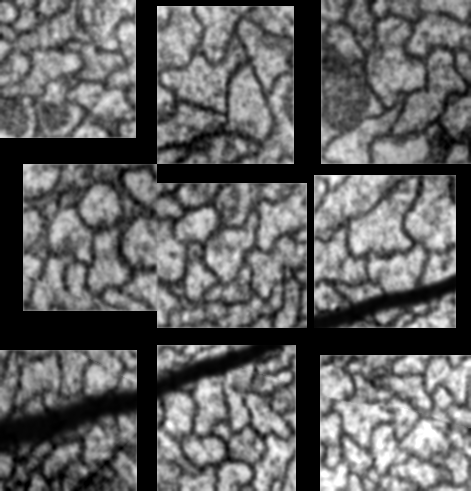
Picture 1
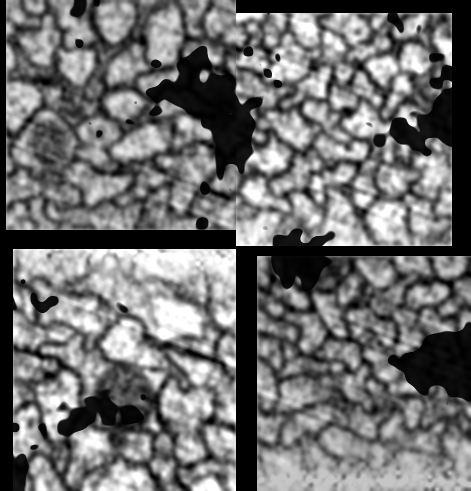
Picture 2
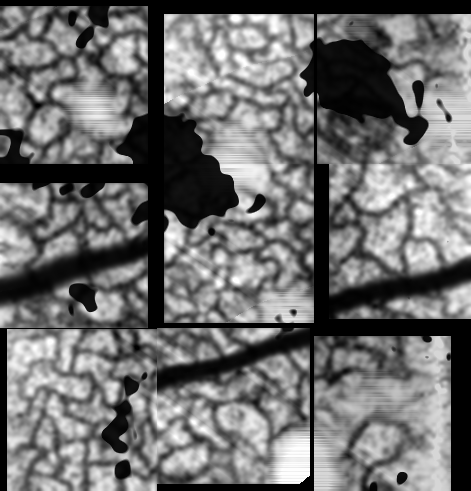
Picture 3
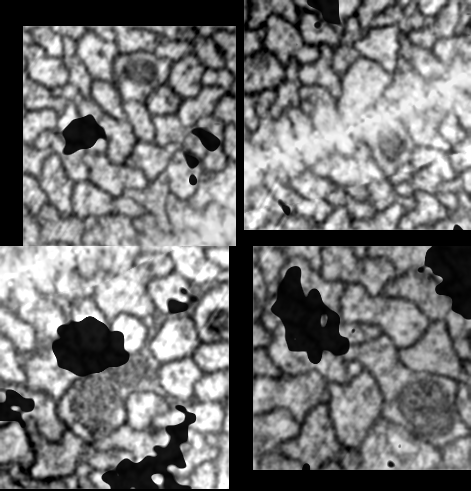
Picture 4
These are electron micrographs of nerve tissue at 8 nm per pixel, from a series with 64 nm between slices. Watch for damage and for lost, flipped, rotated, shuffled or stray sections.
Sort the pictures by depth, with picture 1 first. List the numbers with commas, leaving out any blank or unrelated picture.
1, 2, 3, 4

